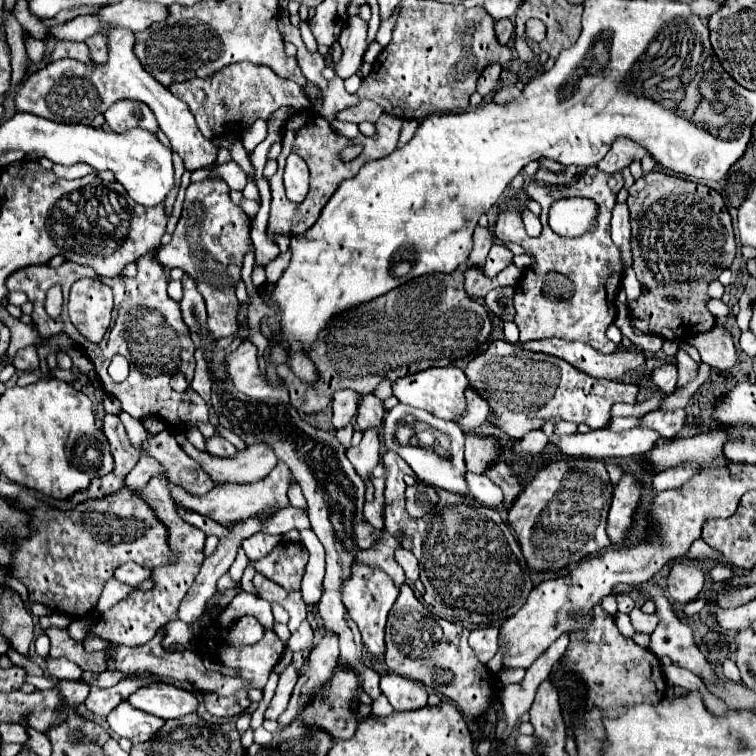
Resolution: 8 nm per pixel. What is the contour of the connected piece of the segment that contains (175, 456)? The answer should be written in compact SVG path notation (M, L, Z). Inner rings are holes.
M165 429L147 441L147 451L159 461L165 463L169 471L169 481L177 483L179 487L185 487L185 491L193 491L195 495L203 495L215 487L211 477L201 469L197 461L193 461L181 447L177 445L173 431Z

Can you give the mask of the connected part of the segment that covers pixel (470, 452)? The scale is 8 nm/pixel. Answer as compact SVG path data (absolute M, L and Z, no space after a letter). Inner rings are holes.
M477 431L465 433L465 463L471 473L485 473L497 461L507 461L507 449L495 435L481 435Z

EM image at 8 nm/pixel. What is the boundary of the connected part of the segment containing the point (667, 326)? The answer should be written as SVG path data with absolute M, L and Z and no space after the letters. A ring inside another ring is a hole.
M651 171L647 175L643 175L641 179L637 179L631 187L629 187L629 211L631 211L631 247L633 247L633 269L637 273L637 279L647 287L647 293L643 293L633 305L631 305L631 315L633 315L633 323L635 327L641 331L641 333L651 333L651 335L659 335L663 339L669 339L669 341L687 341L691 337L695 337L697 333L707 333L715 327L715 317L707 311L705 303L693 303L693 295L709 295L707 293L707 285L719 277L719 273L723 269L729 269L733 259L735 259L735 237L733 237L733 225L731 225L731 217L725 209L725 203L721 199L719 193L715 193L713 189L705 187L705 185L699 185L699 183L691 183L691 181L683 181L679 177L673 177L673 175L665 175L661 171ZM669 299L675 299L677 303L671 303Z

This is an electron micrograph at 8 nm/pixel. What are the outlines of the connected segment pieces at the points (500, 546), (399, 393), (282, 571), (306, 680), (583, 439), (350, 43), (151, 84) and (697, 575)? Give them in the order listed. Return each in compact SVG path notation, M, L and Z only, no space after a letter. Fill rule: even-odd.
M387 451L383 455L387 467L385 479L385 531L401 535L401 547L409 549L419 561L419 579L425 585L423 601L435 615L477 627L481 623L501 623L519 611L533 589L529 567L523 559L519 543L511 535L509 525L499 511L493 511L469 495L447 493L435 489L439 501L421 519L409 517L405 511L405 473L415 477L409 465Z
M431 367L413 375L405 375L405 379L397 379L391 383L393 395L399 399L399 403L419 407L429 411L435 417L457 421L457 415L465 411L465 389L467 389L467 379L465 373L459 367Z
M277 543L275 549L253 563L255 571L273 573L273 581L285 589L299 591L307 565L307 549L303 543Z
M327 633L307 653L307 659L305 659L307 669L299 675L293 695L287 703L287 709L277 719L281 729L287 727L297 717L297 707L301 707L301 703L309 701L309 695L313 695L315 691L319 691L325 685L325 679L329 679L329 671L333 671L333 663L337 663L337 659L339 659L337 635Z
M637 427L629 431L615 433L611 429L589 431L589 433L575 433L561 437L559 453L563 457L593 457L593 459L607 459L607 457L643 457L647 455L661 435L647 427Z
M349 17L339 35L343 55L337 63L333 63L333 71L337 77L347 79L359 71L365 53L365 37L367 37L367 23L361 17Z
M105 27L103 33L108 37L109 53L103 65L89 65L73 59L53 61L47 67L31 73L19 87L19 95L15 97L15 105L19 111L29 111L33 115L45 117L55 123L83 123L91 125L97 113L109 109L117 99L137 99L151 107L159 129L169 137L171 149L183 159L187 171L207 169L217 163L217 147L211 139L203 137L193 113L189 107L173 97L173 93L163 87L157 79L153 79L139 59L133 53L135 33L125 27Z
M673 565L667 577L667 593L677 603L689 603L701 593L703 581L705 577L699 565Z

